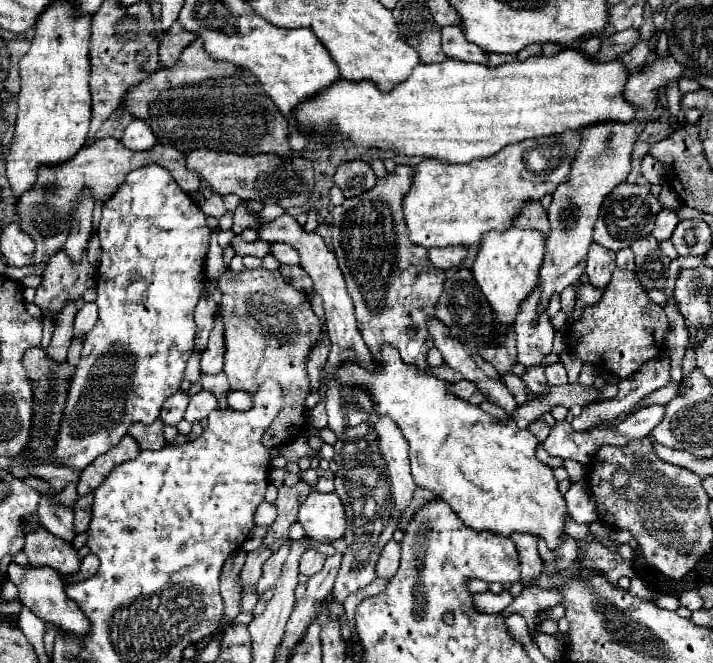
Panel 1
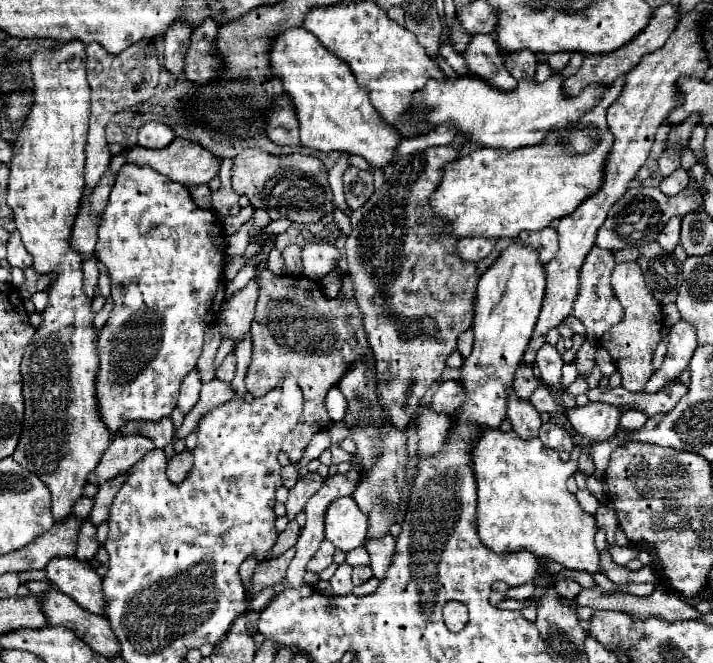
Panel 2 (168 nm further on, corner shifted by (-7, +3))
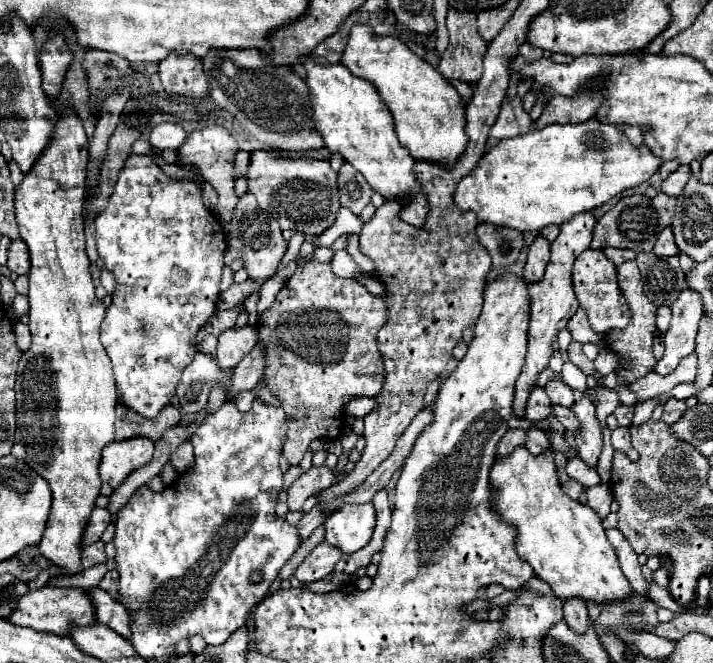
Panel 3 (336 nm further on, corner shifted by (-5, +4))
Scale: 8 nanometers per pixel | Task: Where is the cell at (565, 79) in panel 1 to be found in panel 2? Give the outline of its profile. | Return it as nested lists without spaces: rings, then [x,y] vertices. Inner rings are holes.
[[[476,75],[458,77],[454,81],[428,79],[426,87],[416,93],[414,99],[416,103],[424,103],[426,119],[432,125],[454,123],[458,131],[462,131],[472,143],[480,143],[490,149],[518,149],[536,145],[550,131],[564,129],[566,125],[578,121],[598,103],[598,99],[602,99],[606,91],[600,85],[590,85],[578,97],[568,97],[562,89],[562,83],[564,79],[560,75],[552,75],[546,83],[520,81],[516,91],[504,93],[490,87]]]

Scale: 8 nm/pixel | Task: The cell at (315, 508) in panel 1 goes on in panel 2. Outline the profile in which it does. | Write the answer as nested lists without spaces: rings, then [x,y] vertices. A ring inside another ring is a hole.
[[[342,497],[336,499],[328,511],[326,511],[326,539],[340,551],[348,553],[360,545],[364,545],[366,541],[366,533],[368,533],[368,515],[362,513],[362,509],[356,505],[356,501],[352,497]]]

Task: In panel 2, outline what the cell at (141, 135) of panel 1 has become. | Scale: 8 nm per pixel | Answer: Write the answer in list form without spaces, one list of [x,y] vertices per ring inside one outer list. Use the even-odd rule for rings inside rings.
[[[150,121],[150,123],[140,127],[138,145],[140,147],[150,147],[150,149],[160,149],[160,147],[166,147],[168,143],[172,143],[174,137],[176,135],[174,135],[174,131],[168,125]]]

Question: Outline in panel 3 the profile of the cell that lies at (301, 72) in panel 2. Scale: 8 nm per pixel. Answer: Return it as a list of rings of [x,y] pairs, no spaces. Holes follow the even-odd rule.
[[[302,54],[300,64],[306,68],[306,86],[310,90],[314,110],[314,128],[322,136],[324,146],[330,152],[342,154],[358,172],[362,172],[372,190],[380,192],[384,198],[410,196],[410,202],[400,212],[400,218],[414,226],[422,226],[428,214],[428,202],[412,170],[414,158],[402,144],[398,144],[394,120],[390,118],[386,106],[382,106],[374,86],[352,76],[346,66],[336,66],[310,54]]]

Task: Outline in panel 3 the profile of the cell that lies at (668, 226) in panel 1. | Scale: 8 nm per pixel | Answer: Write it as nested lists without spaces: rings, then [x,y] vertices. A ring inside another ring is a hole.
[[[664,228],[654,244],[654,254],[660,254],[660,256],[676,256],[678,254],[678,246],[674,242],[674,234],[672,234],[672,228]]]

